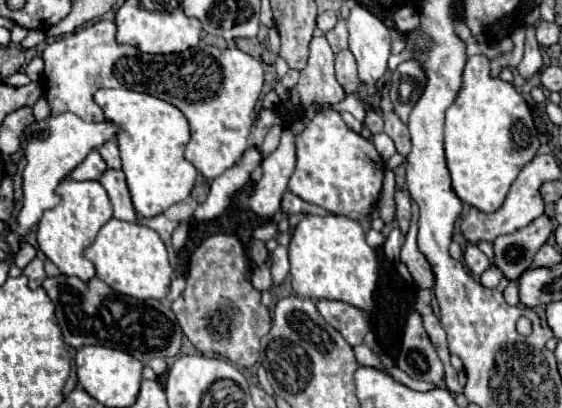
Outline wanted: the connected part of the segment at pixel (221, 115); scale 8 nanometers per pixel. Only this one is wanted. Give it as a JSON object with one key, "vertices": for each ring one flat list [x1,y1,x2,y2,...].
{"vertices":[[95,22,87,24,81,30,75,30,69,36,61,36,53,44,49,44,43,52,45,60,45,96,51,106,51,116,73,112,85,122,103,122,103,110,95,104,93,94,99,88,127,88,135,92,145,92,155,98,161,98,173,106,177,106,191,126,191,140,185,146,185,158,201,172,207,180,215,180,225,170,233,168,245,150,249,148,249,132,255,120,255,102,263,90,263,68,261,64,241,52,239,48,219,50,215,46,205,48,189,48,179,54,145,54,133,46,115,42,117,26,115,22]]}

